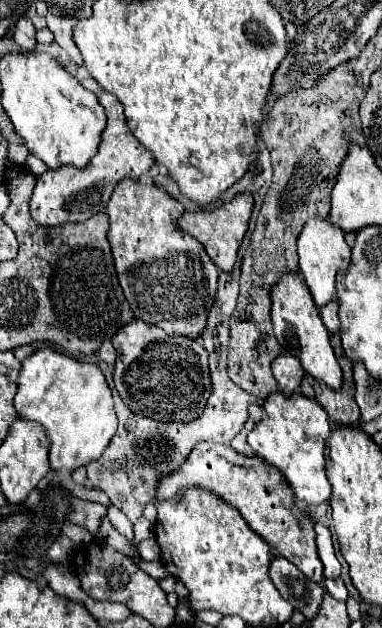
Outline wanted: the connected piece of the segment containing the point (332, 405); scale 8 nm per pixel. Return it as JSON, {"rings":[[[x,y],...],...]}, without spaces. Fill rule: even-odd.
{"rings":[[[332,336],[330,338],[332,348],[338,356],[340,368],[344,372],[344,384],[340,392],[330,390],[324,384],[314,384],[316,390],[316,400],[318,404],[328,412],[330,420],[334,426],[358,426],[360,424],[360,412],[358,412],[358,404],[354,400],[354,380],[352,380],[352,362],[346,360],[342,344],[340,344],[340,336]]]}

